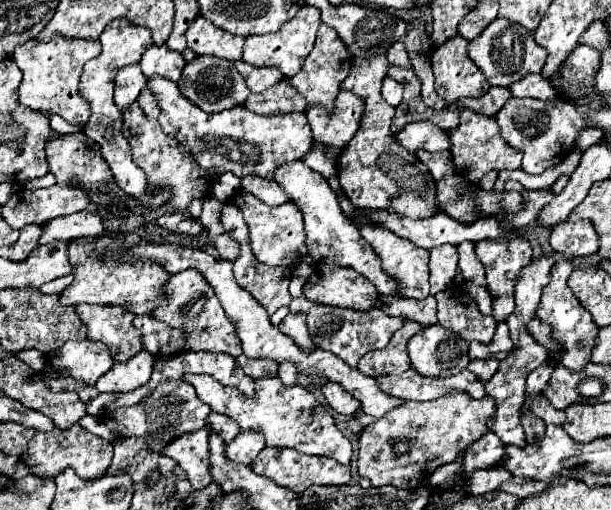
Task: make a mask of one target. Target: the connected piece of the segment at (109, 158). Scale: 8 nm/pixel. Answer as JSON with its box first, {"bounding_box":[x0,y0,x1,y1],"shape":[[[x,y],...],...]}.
{"bounding_box":[80,20,170,208],"shape":[[[114,20],[100,36],[100,44],[102,44],[102,52],[98,58],[86,62],[82,78],[80,78],[80,94],[88,100],[90,104],[90,118],[84,124],[84,134],[94,140],[100,146],[100,152],[104,156],[104,160],[108,162],[114,180],[118,184],[118,188],[128,194],[130,198],[138,200],[140,204],[148,206],[148,208],[160,208],[166,204],[166,200],[170,200],[170,188],[150,188],[152,192],[148,192],[146,188],[146,174],[142,172],[142,168],[138,168],[132,162],[130,156],[130,146],[126,144],[126,138],[122,136],[122,110],[114,104],[112,92],[114,92],[114,76],[122,66],[134,64],[140,60],[142,52],[146,48],[152,46],[152,36],[150,30],[142,28],[142,26],[134,26],[126,20]]]}

